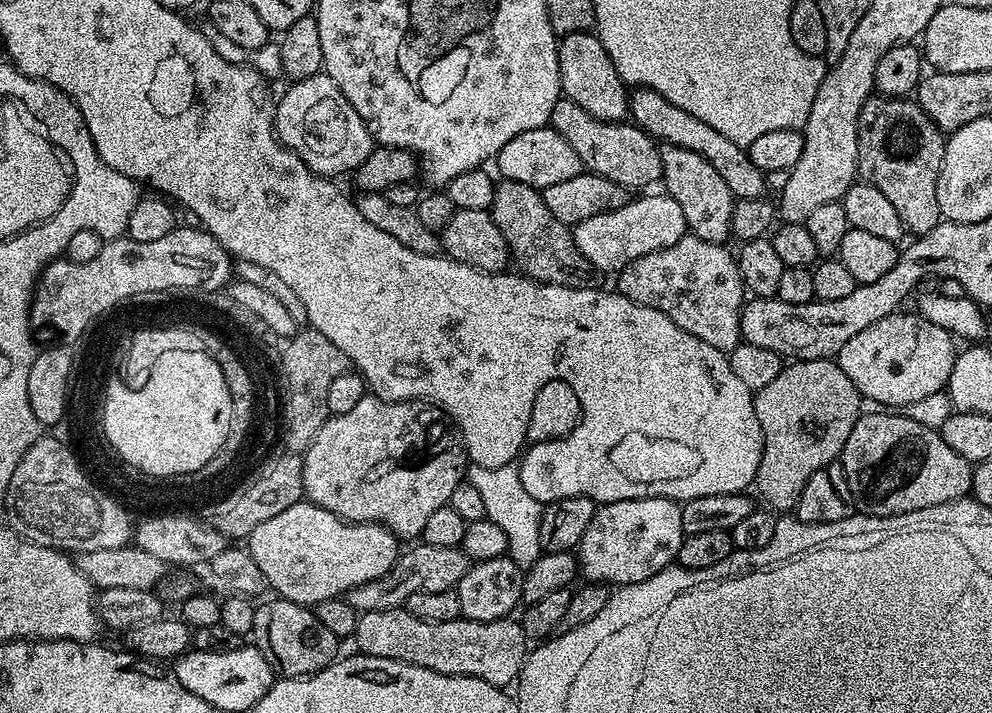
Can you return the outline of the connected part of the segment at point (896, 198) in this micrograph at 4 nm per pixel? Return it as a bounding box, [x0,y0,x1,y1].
[858,94,945,234]

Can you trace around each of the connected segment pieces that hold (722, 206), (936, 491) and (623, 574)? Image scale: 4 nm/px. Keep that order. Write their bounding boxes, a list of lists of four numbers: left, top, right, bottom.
[[660,143,734,244],[842,410,974,516],[578,496,684,586]]

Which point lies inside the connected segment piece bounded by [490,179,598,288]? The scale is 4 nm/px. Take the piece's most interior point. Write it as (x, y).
(545, 250)

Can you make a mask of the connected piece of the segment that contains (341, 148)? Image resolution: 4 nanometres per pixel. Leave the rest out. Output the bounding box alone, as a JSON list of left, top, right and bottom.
[276,74,374,178]

